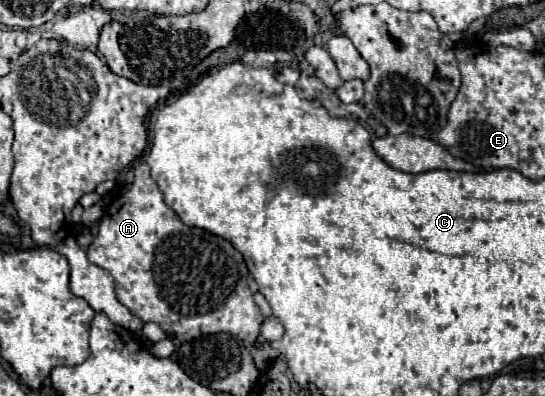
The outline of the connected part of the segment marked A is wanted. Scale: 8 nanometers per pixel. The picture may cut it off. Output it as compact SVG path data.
M146 164L134 168L132 188L118 196L100 220L98 234L86 250L90 262L108 270L116 284L116 298L142 322L156 322L180 342L188 342L200 334L228 332L240 336L246 346L254 344L260 336L264 316L256 306L248 288L248 268L242 254L224 238L210 234L202 228L186 226L176 212L164 204L158 184L152 180Z

